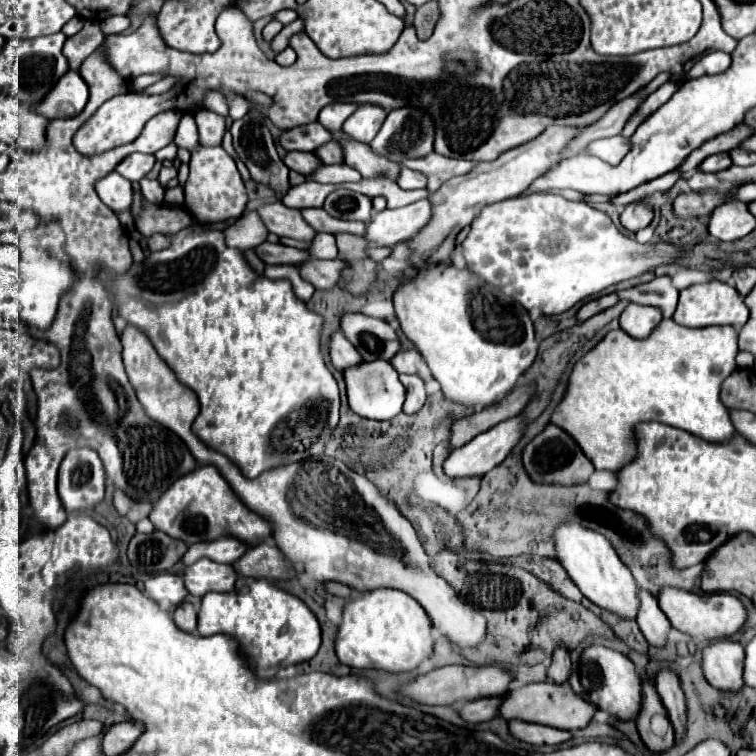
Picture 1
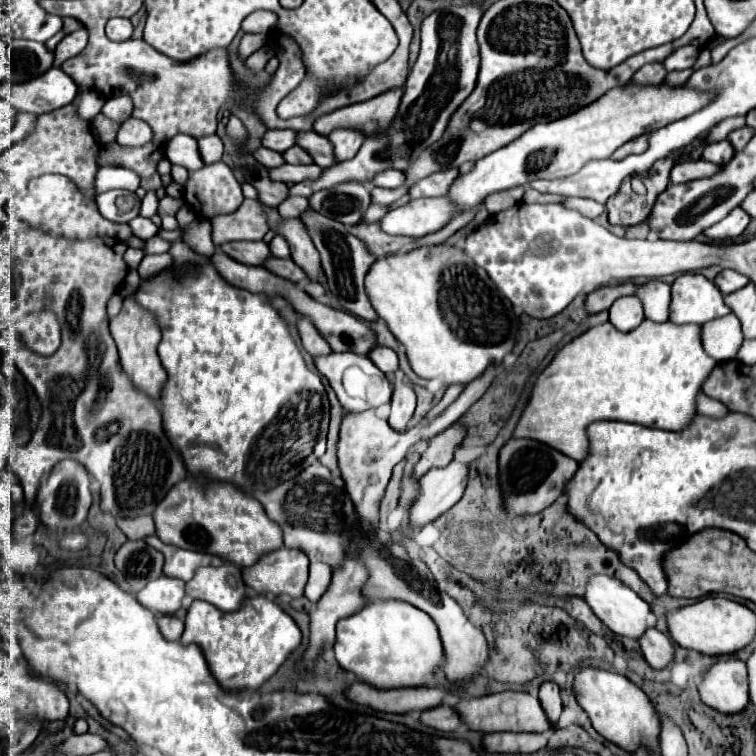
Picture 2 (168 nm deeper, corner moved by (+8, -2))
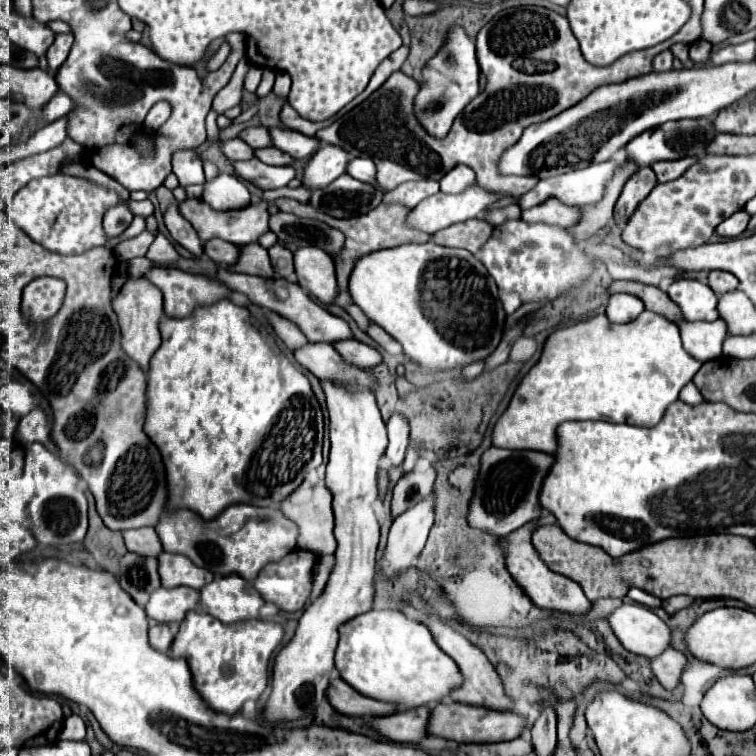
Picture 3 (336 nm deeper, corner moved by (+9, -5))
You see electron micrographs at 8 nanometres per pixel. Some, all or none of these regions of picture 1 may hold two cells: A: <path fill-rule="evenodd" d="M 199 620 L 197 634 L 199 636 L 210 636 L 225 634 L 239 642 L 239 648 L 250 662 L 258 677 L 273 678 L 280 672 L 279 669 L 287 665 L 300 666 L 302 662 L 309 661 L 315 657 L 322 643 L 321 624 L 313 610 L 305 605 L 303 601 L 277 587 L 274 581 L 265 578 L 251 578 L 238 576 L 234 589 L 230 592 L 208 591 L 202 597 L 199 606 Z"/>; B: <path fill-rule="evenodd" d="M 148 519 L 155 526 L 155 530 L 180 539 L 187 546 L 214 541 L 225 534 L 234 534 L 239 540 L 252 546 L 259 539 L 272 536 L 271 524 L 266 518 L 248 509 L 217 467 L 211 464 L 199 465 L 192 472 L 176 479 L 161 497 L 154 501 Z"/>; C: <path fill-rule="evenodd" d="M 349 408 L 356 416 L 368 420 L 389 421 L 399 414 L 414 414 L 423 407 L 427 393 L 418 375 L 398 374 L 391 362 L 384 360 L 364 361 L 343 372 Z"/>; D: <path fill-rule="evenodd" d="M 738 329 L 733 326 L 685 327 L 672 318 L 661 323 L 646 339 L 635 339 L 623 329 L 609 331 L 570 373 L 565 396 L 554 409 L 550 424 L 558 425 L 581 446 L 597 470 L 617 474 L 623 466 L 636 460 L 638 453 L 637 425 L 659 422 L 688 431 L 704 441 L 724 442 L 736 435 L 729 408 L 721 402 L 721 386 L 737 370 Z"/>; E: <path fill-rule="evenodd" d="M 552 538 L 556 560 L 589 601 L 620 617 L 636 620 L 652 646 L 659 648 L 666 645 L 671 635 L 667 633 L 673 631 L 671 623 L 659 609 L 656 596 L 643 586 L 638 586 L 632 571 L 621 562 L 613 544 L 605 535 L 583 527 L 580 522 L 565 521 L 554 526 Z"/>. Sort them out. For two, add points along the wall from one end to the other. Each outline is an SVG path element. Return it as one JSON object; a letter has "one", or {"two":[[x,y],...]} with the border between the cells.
{"A":"one","B":"one","C":{"two":[[398,374],[398,380],[405,389],[405,398],[402,405],[404,413]]},"D":"one","E":{"two":[[638,586],[636,588],[636,599],[638,601],[636,619]]}}

